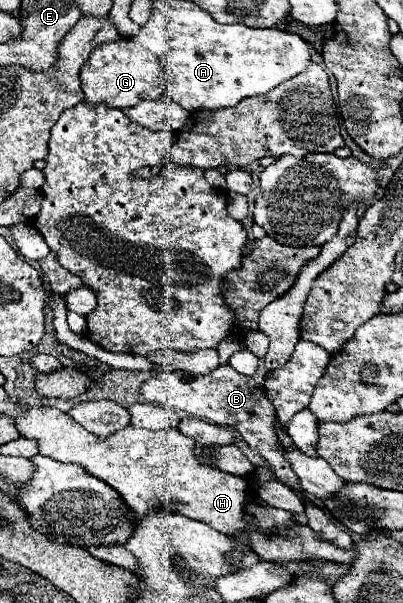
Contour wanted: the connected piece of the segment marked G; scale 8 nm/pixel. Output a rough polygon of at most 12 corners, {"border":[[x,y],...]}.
{"border":[[133,38],[97,46],[85,100],[131,108],[163,96],[157,58]]}

